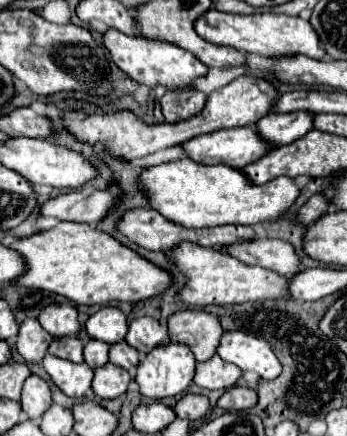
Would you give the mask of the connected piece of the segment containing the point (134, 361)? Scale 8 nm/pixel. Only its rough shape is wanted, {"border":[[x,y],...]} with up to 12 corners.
{"border":[[126,342],[110,346],[110,362],[134,376],[140,354]]}

